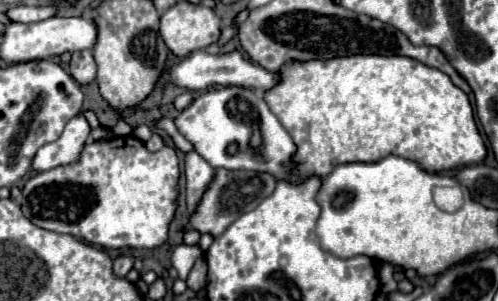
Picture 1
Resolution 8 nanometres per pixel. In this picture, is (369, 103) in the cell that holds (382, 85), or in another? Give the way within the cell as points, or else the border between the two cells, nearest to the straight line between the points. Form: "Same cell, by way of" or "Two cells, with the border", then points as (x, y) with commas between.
Same cell, by way of (374, 90)

